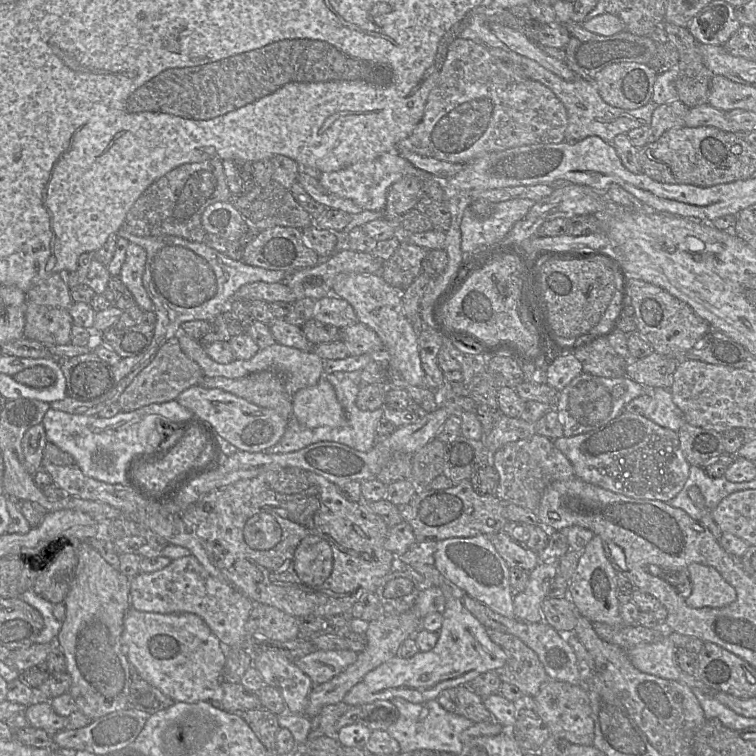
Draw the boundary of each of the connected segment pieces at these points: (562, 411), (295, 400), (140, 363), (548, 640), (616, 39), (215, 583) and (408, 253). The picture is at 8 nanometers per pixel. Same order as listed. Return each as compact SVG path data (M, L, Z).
M581 373L560 391L560 399L555 408L563 424L564 436L572 437L600 429L619 416L629 402L645 391L643 385L627 376L605 378Z
M322 377L317 384L292 396L293 417L307 428L346 425L346 415L331 383Z
M121 228L118 237L124 237L145 249L147 258L142 283L153 302L156 323L152 341L141 355L121 358L111 366L111 390L91 403L81 403L69 396L50 403L55 410L70 414L94 416L105 406L117 402L125 388L135 376L154 358L159 349L171 338L181 332L181 325L192 320L213 320L227 308L235 292L245 284L253 282L282 282L293 272L267 270L251 266L242 260L232 260L203 242L191 242L178 236L136 236Z
M467 594L463 595L462 603L487 629L494 629L514 635L521 639L529 648L534 650L550 679L572 685L581 684L581 675L578 669L576 654L563 633L558 632L545 621L530 623L500 615Z
M580 23L562 24L569 32L569 42L565 46L565 63L578 78L592 81L596 74L610 64L634 62L649 64L656 53L658 44L649 36L638 36L622 31L611 36L602 36L586 30Z
M192 554L172 560L170 564L168 564L165 568L161 570L151 572L151 573L139 573L136 576L130 578L129 595L130 595L130 607L137 611L154 612L154 613L161 613L161 614L193 613L199 616L206 623L206 625L209 627L212 633L218 638L220 643L225 648L242 648L243 649L243 639L246 635L245 624L249 618L250 612L255 604L263 604L263 603L253 603L248 597L246 597L239 590L234 588L227 581L217 580L214 577L212 577Z
M402 242L394 254L384 261L379 274L387 284L403 292L421 273L422 261L428 251L415 244Z

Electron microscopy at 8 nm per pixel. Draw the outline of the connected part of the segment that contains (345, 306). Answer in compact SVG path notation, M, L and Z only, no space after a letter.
M329 294L315 304L313 319L344 329L358 322L353 307L343 298Z

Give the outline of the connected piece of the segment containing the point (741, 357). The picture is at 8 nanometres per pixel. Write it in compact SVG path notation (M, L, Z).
M711 328L700 343L687 353L688 360L730 368L744 368L750 357L742 345L714 328Z

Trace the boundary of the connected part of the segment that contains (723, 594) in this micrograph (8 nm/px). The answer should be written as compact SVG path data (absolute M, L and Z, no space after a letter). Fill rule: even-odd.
M692 563L688 566L685 575L689 576L691 584L691 593L685 598L685 601L691 608L723 608L736 600L736 590L726 582L720 573L713 567Z

